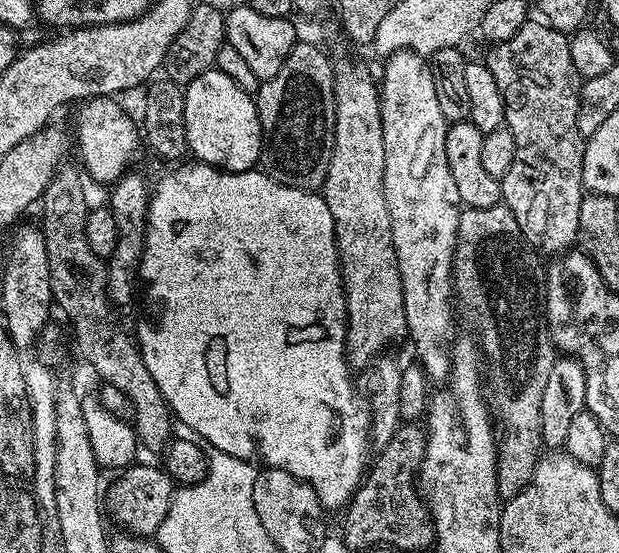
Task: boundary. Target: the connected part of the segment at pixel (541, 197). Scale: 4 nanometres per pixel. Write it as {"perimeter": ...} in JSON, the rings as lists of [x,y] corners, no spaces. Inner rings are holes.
{"perimeter":[[[527,21],[516,37],[508,37],[508,41],[493,44],[489,48],[490,52],[484,56],[484,62],[492,77],[496,77],[500,97],[504,97],[504,125],[516,140],[512,166],[500,181],[502,203],[516,217],[522,238],[527,244],[543,256],[554,257],[571,250],[578,243],[586,148],[586,139],[578,128],[578,94],[582,92],[584,80],[576,73],[576,65],[572,65],[572,49],[567,32],[549,27],[545,21],[534,22]]]}

